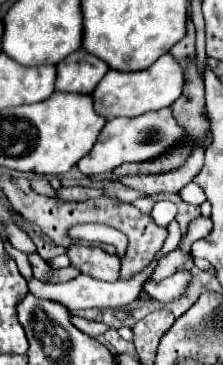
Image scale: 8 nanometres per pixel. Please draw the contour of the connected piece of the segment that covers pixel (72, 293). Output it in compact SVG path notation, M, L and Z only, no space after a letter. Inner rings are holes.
M156 257L152 259L152 263L148 267L144 267L140 273L132 275L130 279L120 279L118 283L106 283L106 281L96 281L92 279L90 275L78 275L76 279L68 281L68 283L40 283L38 279L30 279L28 281L28 289L32 293L38 293L40 297L46 297L46 299L56 299L58 303L66 305L70 311L76 311L76 309L88 309L88 307L126 307L130 305L138 295L140 295L140 287L146 279L150 279L150 275L154 273L158 261Z

